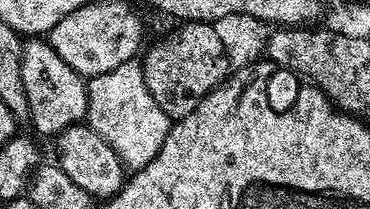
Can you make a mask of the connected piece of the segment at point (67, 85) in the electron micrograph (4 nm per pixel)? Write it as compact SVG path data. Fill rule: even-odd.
M30 37L23 42L20 74L24 77L24 93L28 93L31 128L35 127L42 135L57 137L70 126L85 120L88 109L87 80L74 72L45 38Z

